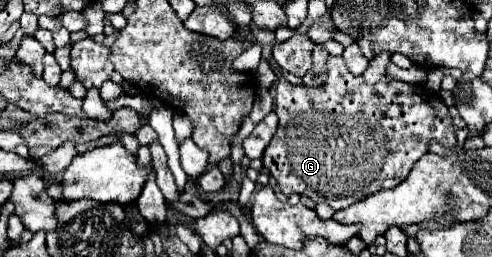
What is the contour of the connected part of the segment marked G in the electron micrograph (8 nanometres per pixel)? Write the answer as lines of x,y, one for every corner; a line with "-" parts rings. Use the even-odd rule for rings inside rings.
381,53
369,61
363,75
351,75
341,57
327,59
327,81
321,87
297,87
285,79
275,85
275,113
279,115
279,129
273,143
265,149
263,167
275,177
283,195
307,195
313,203
327,203
333,209
345,209
379,189
391,189
407,179
411,167
427,153
431,141
443,147
455,147
455,131
447,105
437,93
423,85
411,85
393,81
385,75
385,67
391,61
389,53

